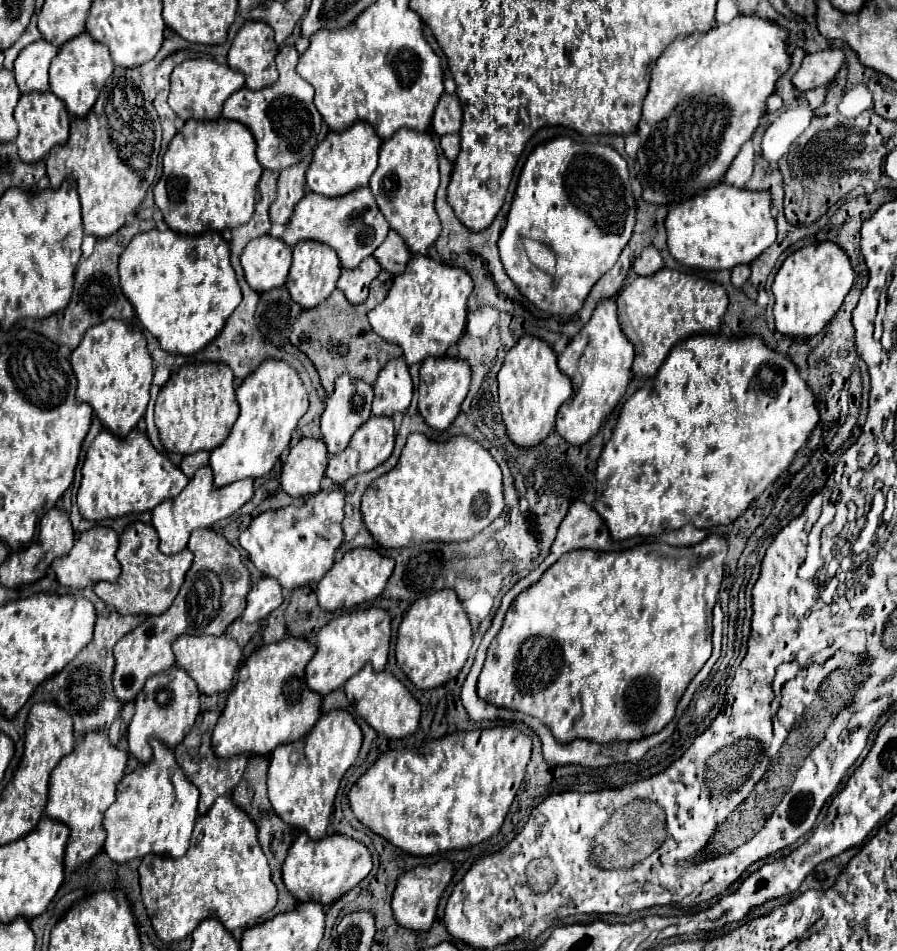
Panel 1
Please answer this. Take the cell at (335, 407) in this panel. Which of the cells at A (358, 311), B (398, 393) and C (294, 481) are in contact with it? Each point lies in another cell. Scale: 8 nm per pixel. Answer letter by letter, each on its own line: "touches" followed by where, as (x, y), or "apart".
A: touches (350, 377)
B: touches (372, 400)
C: touches (326, 446)

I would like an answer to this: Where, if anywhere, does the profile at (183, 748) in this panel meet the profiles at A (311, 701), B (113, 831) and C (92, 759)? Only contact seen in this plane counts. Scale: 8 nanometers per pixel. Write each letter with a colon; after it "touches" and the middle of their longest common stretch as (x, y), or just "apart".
A: touches (212, 746)
B: touches (188, 779)
C: apart

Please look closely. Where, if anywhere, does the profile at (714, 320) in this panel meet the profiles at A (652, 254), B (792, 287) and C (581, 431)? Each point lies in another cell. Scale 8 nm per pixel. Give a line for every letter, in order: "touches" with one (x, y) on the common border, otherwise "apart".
A: touches (648, 274)
B: apart
C: touches (625, 336)

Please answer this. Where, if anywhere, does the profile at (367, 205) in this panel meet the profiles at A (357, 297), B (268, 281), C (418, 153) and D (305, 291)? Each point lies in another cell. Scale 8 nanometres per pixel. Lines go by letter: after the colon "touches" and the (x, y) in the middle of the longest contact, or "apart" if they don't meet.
A: touches (358, 264)
B: touches (284, 242)
C: touches (378, 207)
D: touches (322, 243)

